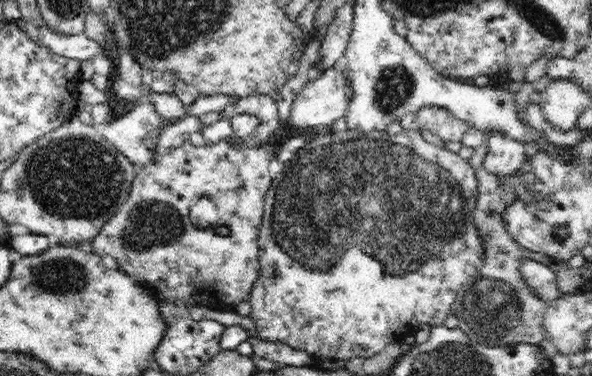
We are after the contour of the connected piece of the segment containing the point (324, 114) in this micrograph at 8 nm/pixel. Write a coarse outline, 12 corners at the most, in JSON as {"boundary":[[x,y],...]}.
{"boundary":[[344,72],[313,76],[290,107],[293,127],[329,132],[349,109]]}

